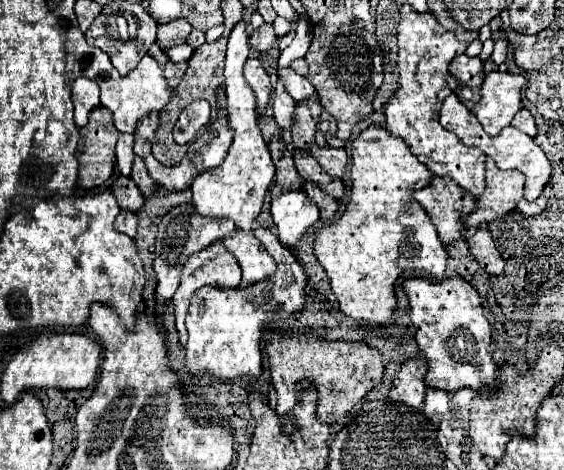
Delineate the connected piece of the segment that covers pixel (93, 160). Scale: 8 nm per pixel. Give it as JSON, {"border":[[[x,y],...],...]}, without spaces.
{"border":[[[97,107],[89,115],[89,123],[79,129],[83,131],[77,147],[77,159],[79,159],[79,183],[85,189],[93,189],[103,185],[111,175],[115,167],[115,141],[121,135],[113,125],[113,113],[107,107]]]}

